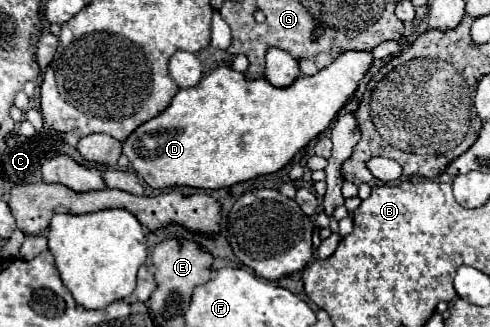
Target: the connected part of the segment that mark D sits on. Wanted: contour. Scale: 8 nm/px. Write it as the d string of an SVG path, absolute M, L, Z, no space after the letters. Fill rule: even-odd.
M347 50L341 52L333 64L319 70L313 76L299 76L291 86L277 88L265 78L249 80L245 74L235 72L231 66L219 66L193 88L179 90L171 104L149 122L141 124L127 140L123 154L127 154L133 170L151 188L169 186L191 186L203 190L227 188L263 174L273 174L281 170L291 158L305 148L313 138L325 132L337 112L355 94L361 78L373 66L373 54L367 50Z

